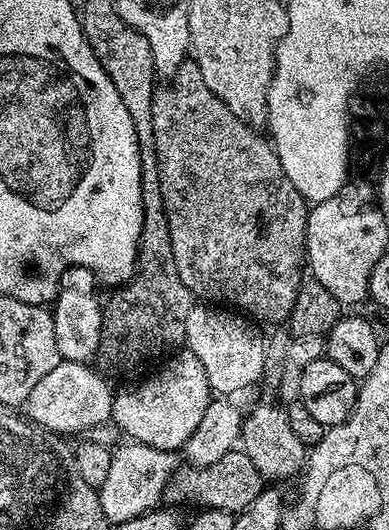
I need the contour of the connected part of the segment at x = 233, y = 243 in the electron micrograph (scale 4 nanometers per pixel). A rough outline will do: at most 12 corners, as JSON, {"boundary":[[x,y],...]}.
{"boundary":[[186,60],[153,95],[194,299],[284,323],[310,203]]}

